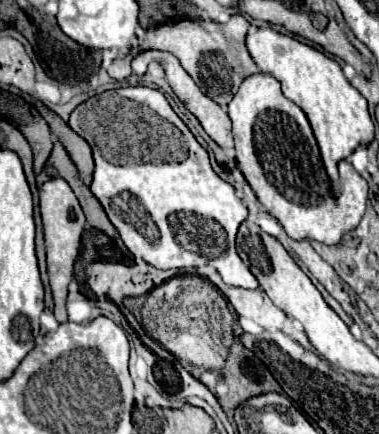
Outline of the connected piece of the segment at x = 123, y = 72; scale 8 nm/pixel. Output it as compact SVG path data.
M131 56L113 60L113 64L109 66L109 70L107 70L107 72L109 72L109 76L111 76L113 80L119 80L119 82L127 80L127 78L131 76Z

